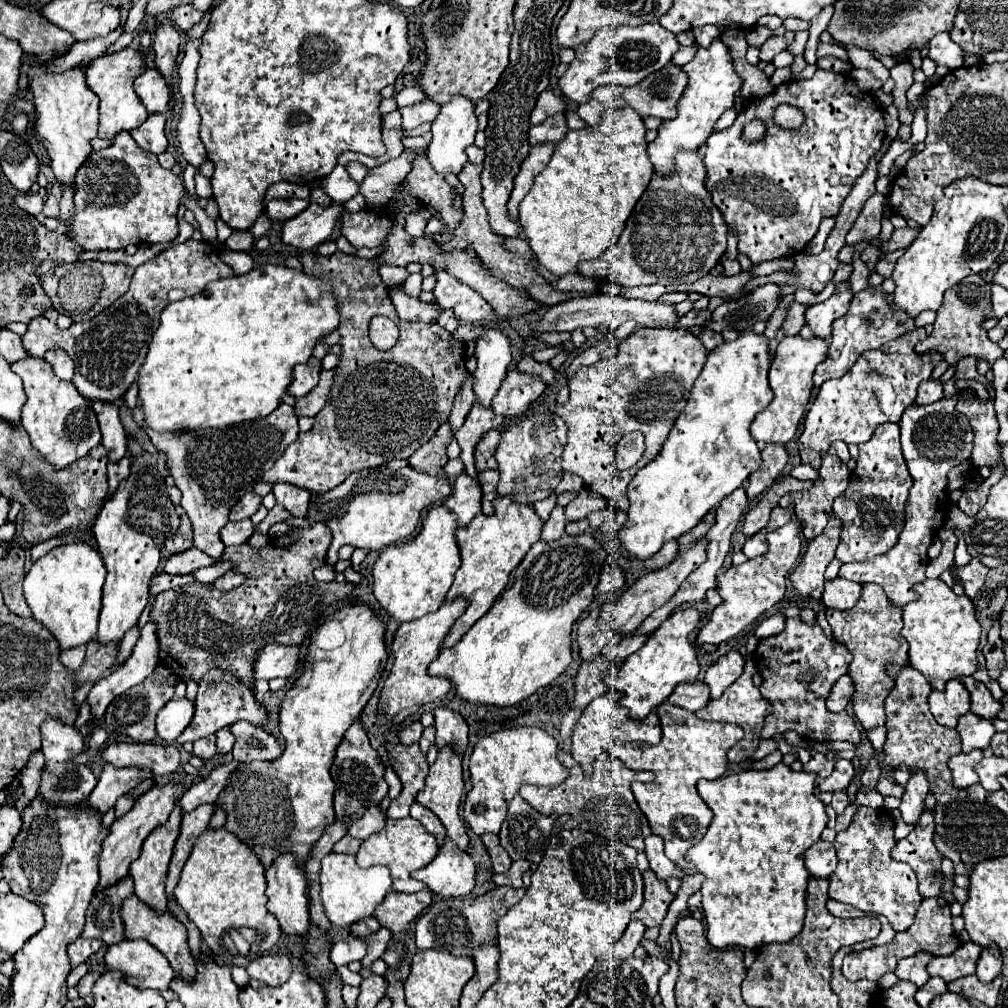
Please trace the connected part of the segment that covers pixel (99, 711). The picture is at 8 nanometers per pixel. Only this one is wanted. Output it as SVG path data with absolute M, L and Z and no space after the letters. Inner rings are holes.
M150 621L142 627L142 635L140 635L132 655L120 665L120 669L116 669L112 675L98 681L90 689L86 701L92 707L92 717L102 719L106 713L106 707L110 705L110 701L114 697L128 691L136 683L142 683L144 677L148 677L156 669L156 665L160 661L158 651L160 651L160 645L158 645L158 637L156 637L156 623Z

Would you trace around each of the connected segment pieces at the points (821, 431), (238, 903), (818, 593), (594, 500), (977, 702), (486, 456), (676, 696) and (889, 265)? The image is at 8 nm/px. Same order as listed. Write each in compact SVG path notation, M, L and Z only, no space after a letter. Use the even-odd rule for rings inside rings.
M914 329L906 335L900 335L876 351L862 353L844 377L822 383L818 397L806 415L804 431L798 437L802 463L810 463L812 467L816 467L816 451L828 451L830 443L844 441L860 445L872 437L878 425L886 421L900 421L904 409L916 399L920 381L926 381L936 367L930 361L930 353L918 355L914 351L914 345L920 343L924 337L924 329Z
M208 827L192 847L174 897L190 921L200 929L214 957L222 963L246 967L250 961L268 953L280 939L282 931L278 919L266 909L264 871L256 853L222 827ZM248 931L252 931L252 935Z
M832 515L826 529L808 543L808 549L800 565L790 573L790 581L800 595L812 599L822 597L824 571L828 563L834 559L834 551L840 543L840 531L842 531L842 521Z
M584 487L578 491L578 497L566 505L566 521L580 521L580 519L588 517L592 511L600 511L606 507L608 507L608 503L604 501L604 497L592 493L588 487Z
M962 677L960 681L970 691L970 699L972 699L972 709L970 711L976 713L978 717L994 719L1002 707L1000 707L1000 701L992 699L990 689L984 683L980 683L980 681L972 679L972 677Z
M488 431L488 433L478 441L476 453L474 453L476 469L478 469L478 471L482 471L482 469L496 469L494 453L496 453L498 441L500 441L500 433L498 433L498 431Z
M692 681L692 683L680 683L672 695L668 697L668 703L684 707L688 711L698 711L704 709L704 705L710 701L710 693L708 693L708 685L704 681Z
M894 251L894 253L886 255L884 259L880 259L880 261L876 263L876 273L884 275L884 277L890 277L892 271L894 271L894 265L896 265L898 257L902 257L902 253L904 253L904 251Z

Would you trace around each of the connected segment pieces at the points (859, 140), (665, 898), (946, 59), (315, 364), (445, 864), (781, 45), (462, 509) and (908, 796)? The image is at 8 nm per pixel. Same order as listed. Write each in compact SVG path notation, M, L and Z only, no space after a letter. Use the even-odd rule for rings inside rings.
M818 69L812 79L790 79L788 83L776 87L770 95L750 101L738 113L730 129L708 137L704 155L708 169L706 189L722 211L726 223L738 231L738 251L748 255L754 265L780 257L792 257L806 249L824 217L836 217L848 189L852 189L854 181L864 173L870 157L882 147L884 137L884 113L874 95L860 91L848 75ZM782 103L806 111L806 123L800 129L782 129L774 123L774 111ZM752 119L762 119L768 125L768 133L760 143L746 143L742 139L742 127Z
M652 871L644 873L644 905L634 913L634 919L642 921L646 927L660 927L668 905L674 901L674 893L668 891L666 881L660 881Z
M940 33L932 37L928 57L938 65L948 65L950 69L962 67L962 55L964 51L950 39L950 33Z
M312 357L308 363L300 363L294 367L294 381L288 387L288 393L296 399L308 395L316 385L318 385L318 377L322 371L322 363L320 359Z
M446 837L436 859L424 869L412 873L412 877L424 881L434 895L464 897L474 889L474 873L476 867L472 857Z
M786 31L784 35L772 35L772 37L762 45L762 49L760 49L760 59L766 61L766 63L770 63L776 53L784 51L784 49L792 43L792 39L794 39L794 33L792 33L792 31Z
M460 473L444 505L458 515L458 525L462 527L462 525L468 525L468 521L472 521L482 511L480 499L482 499L482 493L480 493L478 481L468 477L466 473Z
M916 771L910 775L906 787L904 787L904 795L902 795L902 805L900 805L900 813L902 819L906 823L916 825L920 815L924 813L924 799L930 791L930 783L924 771Z

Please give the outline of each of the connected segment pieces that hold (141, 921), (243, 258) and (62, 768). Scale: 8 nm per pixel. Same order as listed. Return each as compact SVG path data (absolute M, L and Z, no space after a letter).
M136 895L126 897L124 905L122 905L122 923L124 923L124 937L126 939L144 939L150 945L154 945L160 953L164 953L174 969L174 973L178 977L192 977L196 973L196 965L194 965L194 957L190 955L190 947L188 947L188 931L186 927L176 921L168 911L166 913L156 913L154 909L150 909L148 905L140 903L140 899Z
M222 249L220 251L220 259L232 267L234 275L244 275L248 271L252 271L252 259L248 253L236 253L230 249Z
M52 717L44 721L40 733L42 733L42 753L46 757L46 769L40 773L42 781L40 781L38 795L46 797L52 805L78 805L82 803L82 799L86 801L92 789L96 787L96 777L90 769L82 769L72 763L72 757L76 753L82 753L84 749L82 733L74 725L56 721Z

